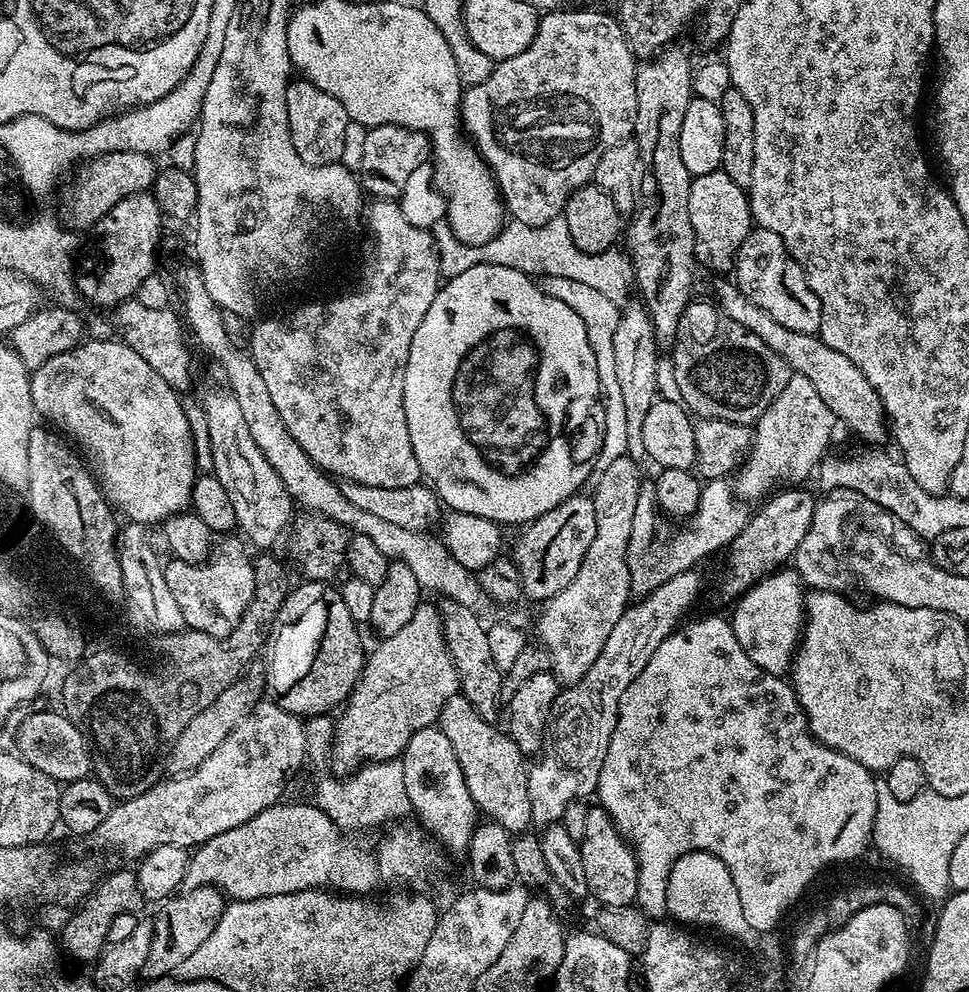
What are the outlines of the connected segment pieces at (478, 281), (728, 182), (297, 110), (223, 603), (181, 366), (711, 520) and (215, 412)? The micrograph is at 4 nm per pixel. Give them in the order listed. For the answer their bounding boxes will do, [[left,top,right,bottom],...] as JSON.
[[404,266,604,526],[690,170,754,274],[286,78,350,166],[164,534,256,640],[110,298,192,390],[626,479,749,597],[204,387,294,550]]

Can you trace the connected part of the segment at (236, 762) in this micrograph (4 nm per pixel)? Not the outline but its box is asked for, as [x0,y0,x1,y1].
[94,702,307,862]

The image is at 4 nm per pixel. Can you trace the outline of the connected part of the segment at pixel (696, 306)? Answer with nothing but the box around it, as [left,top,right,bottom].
[670,300,790,425]

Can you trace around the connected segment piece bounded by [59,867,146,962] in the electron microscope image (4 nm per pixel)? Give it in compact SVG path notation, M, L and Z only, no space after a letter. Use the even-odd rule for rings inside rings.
M131 867L120 868L104 877L93 887L91 894L80 902L71 912L59 936L63 951L78 960L95 961L107 945L107 936L113 922L126 913L139 913L146 904L137 876ZM65 948L65 949L64 949ZM67 951L67 952L66 952Z

